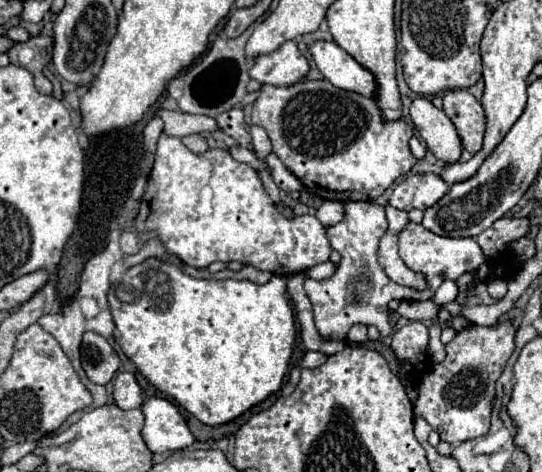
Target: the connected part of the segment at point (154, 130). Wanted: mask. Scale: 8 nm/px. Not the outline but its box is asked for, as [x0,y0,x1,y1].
[145,115,163,151]

